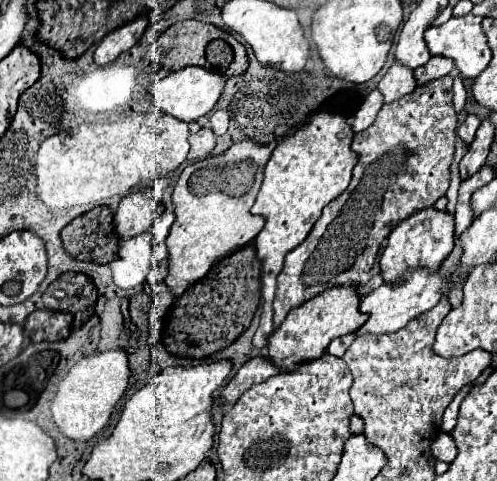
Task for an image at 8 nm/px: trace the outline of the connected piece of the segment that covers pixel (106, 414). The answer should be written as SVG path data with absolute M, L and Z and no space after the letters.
M109 350L109 352L99 352L95 356L87 356L79 360L69 374L61 380L57 396L51 406L51 414L59 430L77 442L91 440L99 430L105 428L105 424L111 418L113 408L125 394L129 386L129 360L127 352L123 350Z

